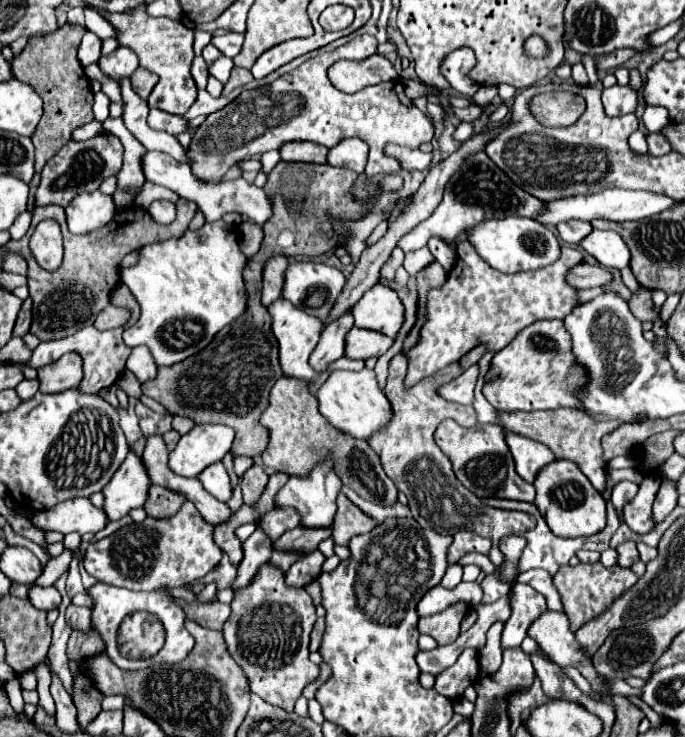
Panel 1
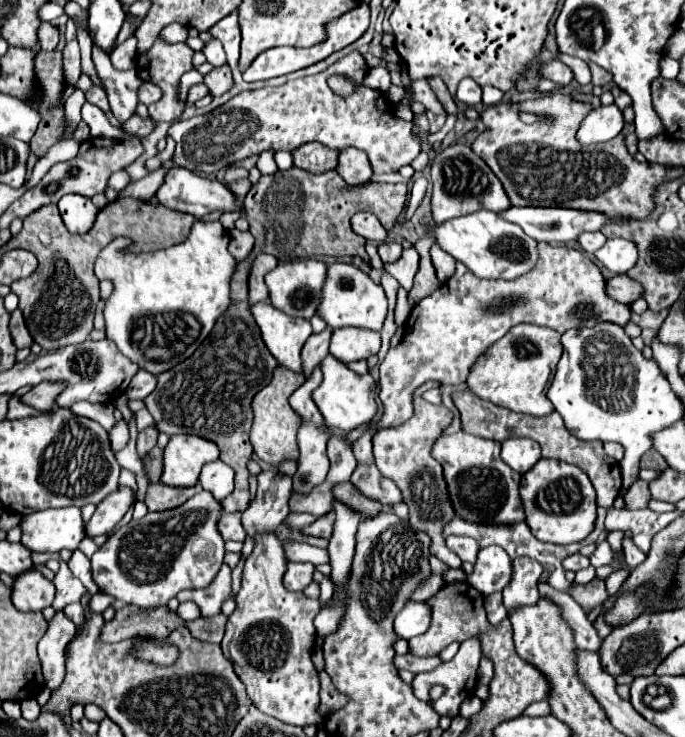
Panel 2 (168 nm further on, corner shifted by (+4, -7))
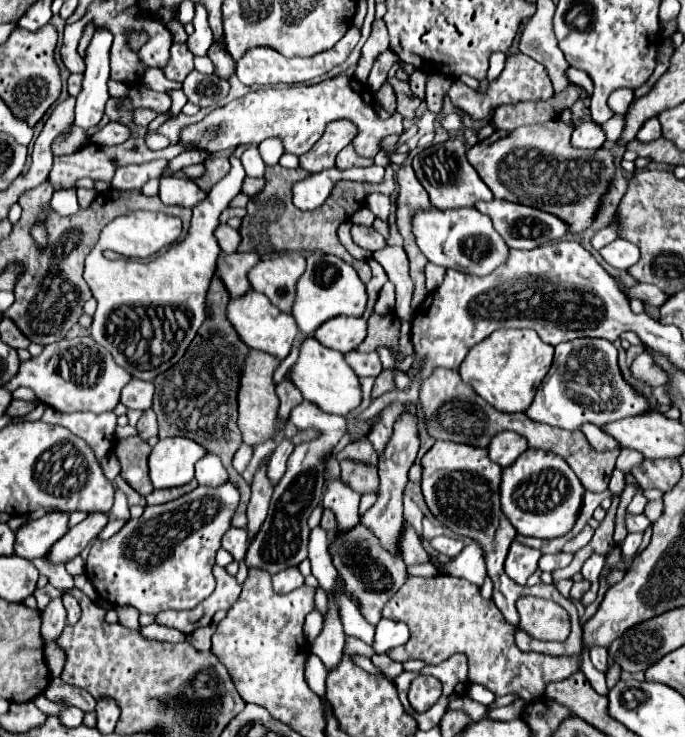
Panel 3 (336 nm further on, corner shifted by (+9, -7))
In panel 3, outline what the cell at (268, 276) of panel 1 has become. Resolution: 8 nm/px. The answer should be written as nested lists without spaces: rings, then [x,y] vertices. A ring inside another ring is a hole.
[[[234,252],[234,254],[220,254],[216,262],[216,272],[226,286],[230,298],[238,298],[250,290],[250,282],[246,272],[258,262],[258,254],[254,252]]]

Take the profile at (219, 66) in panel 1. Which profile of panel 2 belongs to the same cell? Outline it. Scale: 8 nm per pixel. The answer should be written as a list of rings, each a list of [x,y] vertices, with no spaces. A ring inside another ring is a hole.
[[[209,40],[203,48],[203,54],[207,56],[207,60],[215,66],[215,68],[221,68],[227,64],[227,58],[225,58],[225,52],[223,52],[223,46],[219,40]]]

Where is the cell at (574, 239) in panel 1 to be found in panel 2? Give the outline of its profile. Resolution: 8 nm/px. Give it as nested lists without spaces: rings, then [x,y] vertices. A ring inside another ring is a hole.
[[[587,232],[587,234],[581,234],[577,238],[577,242],[583,248],[583,252],[587,252],[587,254],[593,254],[597,248],[601,248],[605,244],[605,240],[607,238],[605,236],[599,236],[599,232]]]

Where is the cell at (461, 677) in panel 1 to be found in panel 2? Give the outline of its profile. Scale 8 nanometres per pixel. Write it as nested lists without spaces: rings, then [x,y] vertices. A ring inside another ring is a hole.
[[[473,636],[473,638],[463,640],[463,642],[461,642],[461,648],[459,648],[459,652],[455,654],[453,660],[449,660],[449,662],[437,666],[437,668],[431,670],[431,672],[417,674],[417,676],[415,676],[415,680],[413,680],[413,692],[415,692],[415,696],[417,696],[419,700],[431,702],[431,698],[429,698],[429,690],[431,690],[431,686],[439,684],[439,686],[445,688],[445,692],[443,692],[443,696],[441,696],[439,700],[431,702],[431,706],[433,706],[441,716],[457,716],[457,714],[459,714],[459,706],[461,706],[461,702],[463,702],[465,698],[469,698],[469,696],[475,694],[479,658],[481,658],[481,642],[479,642],[479,638]]]

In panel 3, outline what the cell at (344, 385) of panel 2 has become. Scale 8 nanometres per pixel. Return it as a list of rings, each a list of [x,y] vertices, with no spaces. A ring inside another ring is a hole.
[[[308,336],[302,340],[298,360],[292,364],[290,370],[292,370],[290,380],[300,390],[304,400],[316,404],[320,410],[328,414],[346,416],[360,404],[360,398],[362,398],[360,382],[358,382],[358,376],[346,364],[344,354],[322,346],[314,336]]]

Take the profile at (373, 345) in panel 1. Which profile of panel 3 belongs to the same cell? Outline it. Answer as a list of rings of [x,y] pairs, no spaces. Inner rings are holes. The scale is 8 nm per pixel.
[[[350,316],[334,318],[318,326],[314,338],[324,346],[346,354],[350,350],[356,350],[356,346],[366,338],[366,320]]]

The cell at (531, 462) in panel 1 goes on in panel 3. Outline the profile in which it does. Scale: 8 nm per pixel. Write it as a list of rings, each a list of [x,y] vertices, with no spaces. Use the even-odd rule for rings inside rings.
[[[498,432],[490,444],[488,444],[488,456],[498,466],[506,468],[514,464],[514,460],[528,448],[526,438],[514,434],[514,432]]]

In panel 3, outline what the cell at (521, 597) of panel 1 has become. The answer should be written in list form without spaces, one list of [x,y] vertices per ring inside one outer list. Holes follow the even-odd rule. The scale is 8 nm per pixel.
[[[512,542],[506,558],[506,574],[518,584],[526,584],[528,576],[538,568],[540,556],[542,556],[540,550],[522,546],[520,542]]]

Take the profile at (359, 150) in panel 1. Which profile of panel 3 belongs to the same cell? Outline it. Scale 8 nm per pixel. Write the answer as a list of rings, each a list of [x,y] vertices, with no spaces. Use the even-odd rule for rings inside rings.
[[[346,146],[336,158],[336,166],[342,170],[352,166],[370,166],[370,164],[374,164],[374,158],[362,158],[352,146]]]

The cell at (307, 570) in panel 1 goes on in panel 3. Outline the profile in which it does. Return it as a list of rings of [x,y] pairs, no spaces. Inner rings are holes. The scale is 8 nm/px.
[[[286,568],[286,570],[282,570],[282,572],[272,576],[272,586],[280,594],[292,592],[292,590],[300,588],[302,584],[304,584],[304,576],[300,574],[298,568]]]

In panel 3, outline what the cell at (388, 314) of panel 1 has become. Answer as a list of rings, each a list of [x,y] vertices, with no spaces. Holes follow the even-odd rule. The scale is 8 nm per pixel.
[[[312,252],[306,256],[306,270],[302,278],[298,278],[296,286],[296,298],[294,306],[290,310],[292,318],[296,320],[296,326],[302,334],[314,332],[322,322],[346,314],[346,316],[362,316],[366,308],[366,288],[364,282],[358,278],[356,270],[346,264],[344,260],[324,254],[324,252]]]

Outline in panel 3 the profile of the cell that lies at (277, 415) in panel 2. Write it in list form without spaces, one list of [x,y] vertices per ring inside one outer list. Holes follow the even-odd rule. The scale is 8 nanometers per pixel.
[[[250,350],[250,358],[246,358],[246,366],[242,368],[242,378],[238,388],[238,428],[242,432],[242,440],[250,446],[262,444],[282,428],[282,422],[278,418],[280,402],[276,396],[276,388],[272,384],[272,374],[278,364],[280,360],[274,358],[272,354]]]

